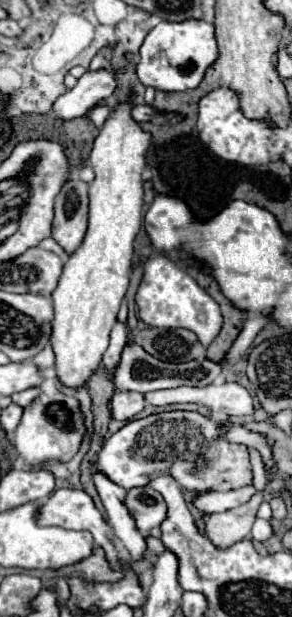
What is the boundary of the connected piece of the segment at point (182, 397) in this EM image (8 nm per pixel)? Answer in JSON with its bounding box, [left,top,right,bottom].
[145,383,253,415]

